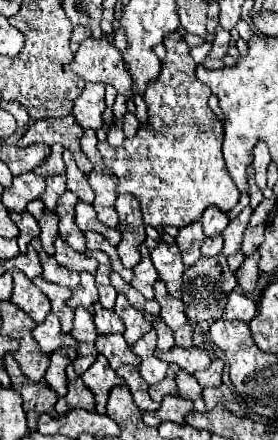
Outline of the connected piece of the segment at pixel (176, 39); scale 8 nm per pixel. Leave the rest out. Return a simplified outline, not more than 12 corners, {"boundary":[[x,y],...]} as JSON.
{"boundary":[[179,34],[147,84],[147,124],[99,142],[145,226],[183,228],[239,190],[223,120]]}

